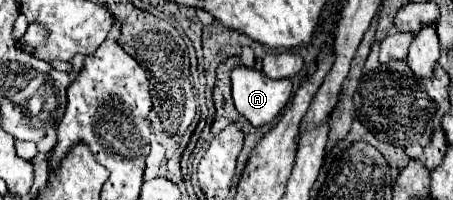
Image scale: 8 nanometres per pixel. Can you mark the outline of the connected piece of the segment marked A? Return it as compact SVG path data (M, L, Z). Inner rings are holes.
M239 67L231 73L231 87L237 111L253 127L271 123L293 95L291 79L275 81L249 67Z

